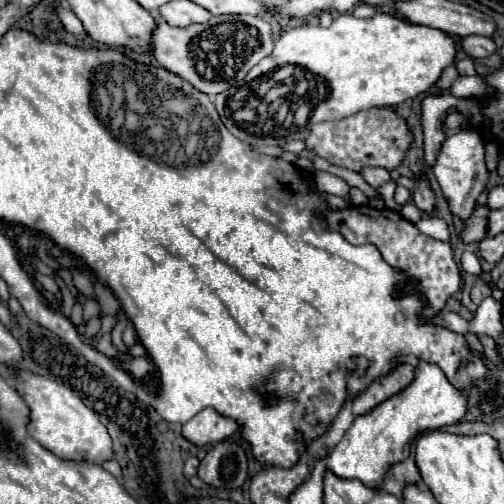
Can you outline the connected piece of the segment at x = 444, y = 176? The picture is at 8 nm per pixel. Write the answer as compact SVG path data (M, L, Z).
M459 129L451 133L441 143L441 151L433 165L433 175L443 189L451 213L463 221L469 219L479 193L485 189L489 181L489 173L485 169L485 143L481 141L481 135L477 131L467 131L467 129Z

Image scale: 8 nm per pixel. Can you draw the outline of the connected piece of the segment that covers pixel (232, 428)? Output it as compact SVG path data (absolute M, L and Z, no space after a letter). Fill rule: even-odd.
M203 409L183 425L181 435L197 447L215 445L237 431L237 423L221 417L215 409Z

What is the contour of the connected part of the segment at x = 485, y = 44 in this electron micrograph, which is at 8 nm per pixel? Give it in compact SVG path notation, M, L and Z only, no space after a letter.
M467 35L459 39L461 49L469 55L469 57L487 57L495 51L495 43L489 37L483 35Z

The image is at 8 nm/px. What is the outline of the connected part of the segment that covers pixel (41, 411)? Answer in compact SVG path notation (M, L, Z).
M19 371L17 391L31 409L29 433L53 455L65 461L85 461L97 465L113 459L113 443L105 425L99 421L99 415L89 409L69 387L47 377L37 377L29 371Z

